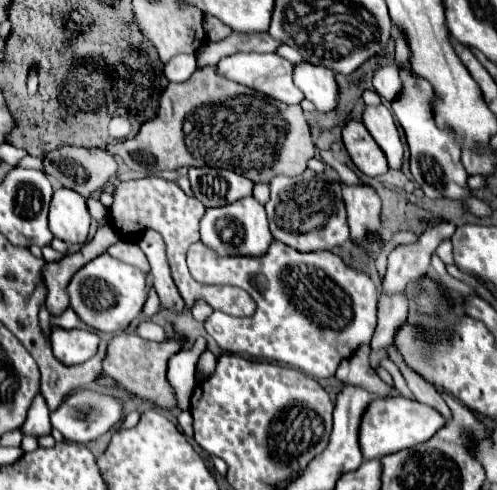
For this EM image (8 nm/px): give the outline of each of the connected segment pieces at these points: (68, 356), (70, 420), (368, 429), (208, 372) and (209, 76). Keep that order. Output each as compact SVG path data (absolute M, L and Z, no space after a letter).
M56 328L56 332L50 334L50 342L52 342L54 358L58 362L62 362L64 366L76 366L96 354L100 338L88 330L64 332Z
M76 390L70 396L66 396L66 400L50 414L50 420L52 420L52 426L58 428L66 440L86 444L106 434L110 428L114 428L122 420L122 414L124 414L122 398L96 392L96 390Z
M404 396L380 398L376 400L376 404L372 404L372 408L368 408L368 412L364 414L364 424L360 426L360 448L362 448L364 460L382 458L382 456L400 452L404 448L422 444L430 440L444 424L446 424L446 418L438 410L418 400L410 400Z
M208 350L202 352L202 356L200 356L198 364L196 364L196 370L200 370L200 374L204 374L204 378L200 378L198 382L206 380L214 373L216 363L217 357L212 352L208 352Z
M216 66L198 68L186 82L168 84L160 96L160 116L146 122L140 132L148 132L150 148L150 170L176 170L190 166L214 166L226 168L236 174L246 176L252 182L270 184L274 176L296 176L306 170L306 162L314 158L314 144L310 138L310 128L300 106L282 104L266 94L250 90L242 84L226 80L216 72Z

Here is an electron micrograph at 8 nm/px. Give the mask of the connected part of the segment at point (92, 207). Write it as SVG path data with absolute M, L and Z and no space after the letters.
M86 198L86 206L88 206L88 212L94 220L98 220L98 226L104 224L104 214L106 214L106 208L96 200L96 198Z

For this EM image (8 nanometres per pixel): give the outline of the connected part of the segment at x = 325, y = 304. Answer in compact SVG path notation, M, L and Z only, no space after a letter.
M274 240L264 256L212 256L204 244L196 242L188 250L188 268L190 274L202 284L230 284L246 290L256 302L256 312L248 318L236 318L224 312L212 312L206 320L206 332L218 342L218 346L232 354L242 354L250 358L264 358L282 362L314 378L332 378L338 364L352 356L358 346L370 344L376 328L376 284L362 272L346 266L336 254L318 250L318 252L298 252L278 240Z

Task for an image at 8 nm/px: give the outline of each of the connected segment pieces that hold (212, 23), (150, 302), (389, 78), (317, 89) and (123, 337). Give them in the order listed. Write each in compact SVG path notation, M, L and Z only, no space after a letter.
M204 14L203 28L205 32L205 38L209 42L220 42L232 32L224 22L220 22L218 18L210 16L210 14Z
M152 288L152 292L148 294L148 300L146 300L144 308L142 308L142 314L148 316L148 318L152 318L156 312L158 312L158 294L156 294L154 288Z
M382 66L376 70L374 88L382 96L382 100L394 102L396 96L400 96L400 90L402 90L400 86L402 86L402 82L400 82L398 70L394 66Z
M298 64L294 68L294 84L316 106L318 112L332 112L340 102L336 74L314 64Z
M120 332L108 344L108 356L104 358L104 374L114 378L116 382L120 382L134 396L138 396L158 408L178 412L174 388L166 380L166 364L170 360L170 356L176 354L178 350L182 350L182 340L174 332L168 332L168 340L162 344L142 340L136 334Z

